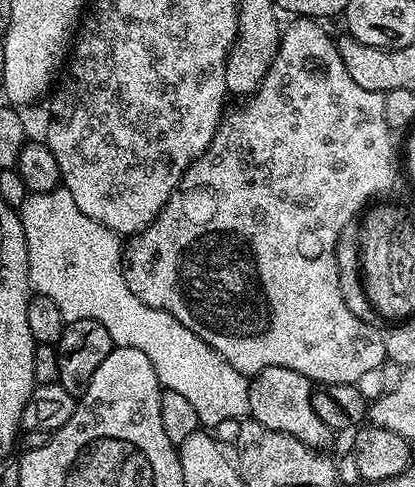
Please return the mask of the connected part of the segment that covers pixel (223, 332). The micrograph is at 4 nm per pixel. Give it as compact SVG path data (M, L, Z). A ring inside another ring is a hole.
M298 18L293 22L295 24L290 24L287 28L285 25L284 31L281 33L278 41L278 49L276 50L276 58L272 58L272 66L268 66L268 74L264 74L264 82L260 82L260 86L257 90L239 103L242 104L239 108L234 108L231 112L229 109L229 111L223 115L222 123L218 125L214 140L208 146L208 150L204 150L204 154L200 158L196 158L196 162L192 162L190 169L182 176L182 183L179 184L178 189L170 195L166 205L158 211L157 220L152 221L143 232L129 237L128 243L125 245L122 253L122 273L124 274L124 282L128 282L128 290L132 290L132 294L136 294L136 298L140 298L140 302L144 302L156 310L164 310L168 314L172 314L172 318L176 318L176 322L188 326L188 330L192 330L192 334L196 334L204 342L208 342L208 346L212 346L212 350L216 350L216 354L220 354L224 358L224 362L228 362L228 366L240 370L247 378L253 378L257 372L264 370L268 366L284 366L288 370L296 370L296 374L304 374L311 382L317 382L318 384L358 384L362 382L362 379L364 379L369 372L370 375L377 373L378 367L388 359L386 355L386 336L383 335L383 333L378 333L377 331L379 329L375 327L375 325L369 324L368 322L360 322L360 318L356 318L356 314L352 314L352 310L348 310L348 306L344 302L344 294L340 294L340 274L336 270L336 254L334 251L336 250L336 238L340 238L340 230L344 230L344 226L355 223L356 217L371 203L369 200L372 199L373 196L378 196L381 192L393 186L394 140L390 137L393 136L392 129L388 126L388 122L384 118L383 93L363 90L363 88L348 75L348 70L344 70L344 62L340 62L340 54L338 53L338 45L335 37L333 35L330 37L329 34L318 25L321 23L319 23L317 19Z

